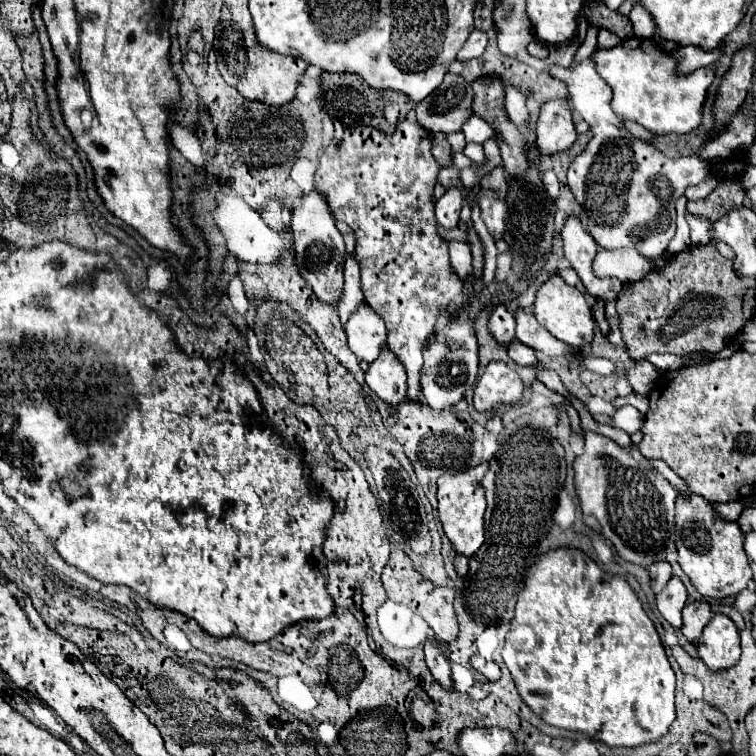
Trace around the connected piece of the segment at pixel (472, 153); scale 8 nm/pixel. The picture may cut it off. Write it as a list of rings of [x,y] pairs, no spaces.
[[[467,143],[467,147],[465,147],[465,151],[463,151],[469,159],[473,159],[475,163],[481,163],[483,159],[485,159],[485,155],[483,155],[483,145],[479,145],[479,143]]]

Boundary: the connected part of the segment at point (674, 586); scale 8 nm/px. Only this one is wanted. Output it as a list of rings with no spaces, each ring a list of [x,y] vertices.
[[[671,577],[669,583],[665,585],[665,589],[657,595],[657,607],[661,611],[661,615],[675,627],[675,629],[681,629],[683,621],[681,621],[681,611],[683,611],[683,605],[687,601],[687,589],[685,585],[681,583],[679,577]]]

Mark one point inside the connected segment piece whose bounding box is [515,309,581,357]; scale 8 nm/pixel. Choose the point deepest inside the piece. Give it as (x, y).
(529, 331)

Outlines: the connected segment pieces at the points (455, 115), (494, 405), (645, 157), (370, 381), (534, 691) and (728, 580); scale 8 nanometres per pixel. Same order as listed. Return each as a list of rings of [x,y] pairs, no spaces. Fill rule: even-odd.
[[[447,73],[443,83],[421,103],[415,105],[417,121],[431,133],[457,133],[473,115],[473,89],[461,75]]]
[[[493,361],[487,365],[485,373],[479,377],[475,387],[475,409],[499,411],[509,403],[519,403],[523,395],[523,383],[517,373],[505,363]]]
[[[591,57],[579,61],[573,69],[553,65],[549,69],[549,75],[561,79],[567,85],[573,107],[589,123],[591,135],[593,135],[589,145],[585,147],[585,151],[573,159],[573,163],[569,167],[569,173],[567,173],[567,183],[569,183],[573,195],[577,197],[581,209],[583,209],[581,211],[581,221],[583,221],[585,229],[589,229],[589,233],[593,233],[597,245],[603,247],[603,249],[633,247],[647,259],[661,257],[667,251],[667,243],[675,235],[675,201],[677,201],[677,197],[683,195],[683,191],[689,185],[697,185],[705,179],[705,175],[709,173],[707,161],[703,161],[697,155],[671,159],[671,157],[665,157],[651,143],[633,137],[625,129],[623,121],[613,113],[613,109],[611,109],[611,89],[609,89],[609,85],[605,85],[605,81],[601,81],[599,73],[593,69],[593,59]]]
[[[385,345],[381,351],[381,357],[369,365],[365,373],[365,381],[385,403],[397,407],[401,401],[407,399],[407,377],[405,367],[397,357],[393,357],[393,351]]]
[[[557,547],[557,549],[549,549],[547,553],[539,555],[539,559],[531,565],[527,579],[525,579],[525,587],[517,597],[517,605],[515,605],[515,617],[511,621],[509,633],[507,633],[507,643],[503,647],[503,661],[509,667],[513,681],[517,685],[517,691],[521,695],[521,699],[549,725],[561,727],[561,729],[571,729],[571,731],[581,731],[585,735],[589,735],[595,741],[601,741],[609,747],[639,747],[645,743],[653,743],[659,737],[663,737],[671,723],[675,721],[675,673],[667,661],[665,655],[665,647],[659,639],[659,633],[653,625],[653,621],[647,617],[647,613],[643,611],[643,603],[637,597],[637,593],[631,589],[631,585],[625,581],[623,575],[613,575],[607,573],[605,569],[601,569],[587,553],[583,553],[581,549],[573,549],[573,547]]]
[[[679,493],[675,525],[679,565],[703,597],[721,599],[737,595],[747,587],[751,581],[751,567],[743,549],[743,533],[737,521],[721,521],[721,517],[713,517],[713,509],[709,509],[705,497],[697,497],[697,493],[689,493],[689,501],[685,501],[685,497]]]

